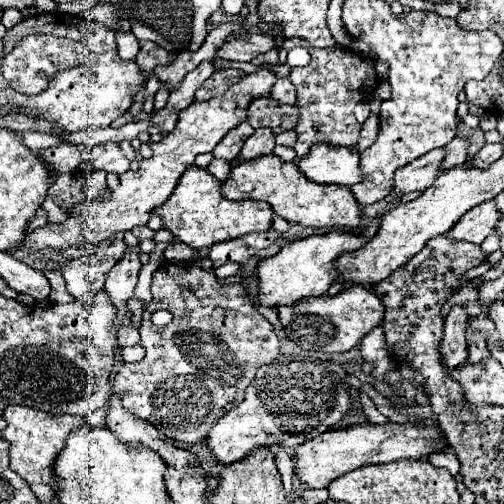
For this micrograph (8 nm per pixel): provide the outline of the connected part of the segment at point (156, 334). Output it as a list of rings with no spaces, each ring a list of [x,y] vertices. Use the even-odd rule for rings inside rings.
[[[167,262],[155,270],[151,280],[151,296],[153,300],[145,308],[145,318],[139,328],[145,356],[135,364],[123,362],[119,366],[119,372],[113,376],[113,390],[123,398],[125,406],[131,406],[133,414],[157,426],[165,438],[179,442],[203,442],[207,428],[211,428],[219,416],[243,402],[243,392],[251,384],[259,366],[279,356],[279,340],[271,324],[255,310],[241,284],[223,286],[219,284],[215,272],[197,268],[195,264]],[[155,310],[169,310],[173,320],[163,328],[153,326],[151,314]]]

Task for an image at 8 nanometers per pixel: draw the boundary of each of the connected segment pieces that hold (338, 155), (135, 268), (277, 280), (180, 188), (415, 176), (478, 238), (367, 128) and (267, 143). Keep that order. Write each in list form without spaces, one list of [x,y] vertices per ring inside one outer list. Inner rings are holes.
[[[315,144],[307,160],[295,160],[301,172],[317,184],[353,186],[365,176],[359,168],[359,154],[333,144]]]
[[[139,248],[125,252],[125,256],[111,268],[107,282],[105,282],[105,292],[111,300],[111,304],[117,308],[113,326],[119,330],[121,326],[129,326],[133,322],[133,314],[127,308],[127,300],[133,296],[133,288],[137,284],[137,274],[139,274],[141,262],[139,262]]]
[[[331,230],[321,236],[309,236],[303,240],[295,240],[283,250],[279,250],[275,256],[265,258],[259,262],[259,302],[269,308],[295,304],[297,300],[305,296],[323,296],[329,286],[339,278],[339,272],[335,268],[335,260],[343,252],[357,250],[367,240],[347,240],[347,234],[343,236],[343,230]]]
[[[195,164],[187,166],[187,172],[183,172],[175,192],[169,196],[167,204],[155,208],[153,214],[157,214],[163,220],[163,226],[181,242],[189,244],[191,248],[209,248],[217,242],[233,240],[251,232],[265,232],[271,228],[273,212],[267,202],[259,200],[227,200],[219,192],[221,182],[215,180],[205,168],[199,168]]]
[[[435,148],[435,150],[427,152],[425,156],[413,160],[411,164],[399,168],[395,172],[395,188],[393,188],[393,192],[401,196],[401,194],[413,192],[413,190],[423,192],[425,188],[433,186],[433,182],[441,174],[443,158],[445,158],[445,150]]]
[[[491,202],[479,204],[475,208],[471,208],[465,216],[459,218],[459,222],[447,234],[447,238],[481,244],[491,234],[499,216],[501,214],[495,212],[495,204],[491,204]]]
[[[369,116],[369,118],[365,120],[365,124],[361,126],[361,134],[359,134],[357,150],[359,150],[359,152],[367,150],[367,148],[375,142],[377,134],[379,134],[379,118],[377,118],[377,116]]]
[[[257,128],[245,142],[241,154],[237,156],[239,160],[251,160],[263,154],[271,154],[275,148],[275,134],[271,128]]]

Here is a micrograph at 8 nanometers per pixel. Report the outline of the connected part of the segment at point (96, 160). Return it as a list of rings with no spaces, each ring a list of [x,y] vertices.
[[[115,142],[93,146],[86,157],[89,157],[88,161],[94,166],[94,170],[105,170],[105,172],[127,172],[129,170],[129,160],[125,158],[119,144]]]

